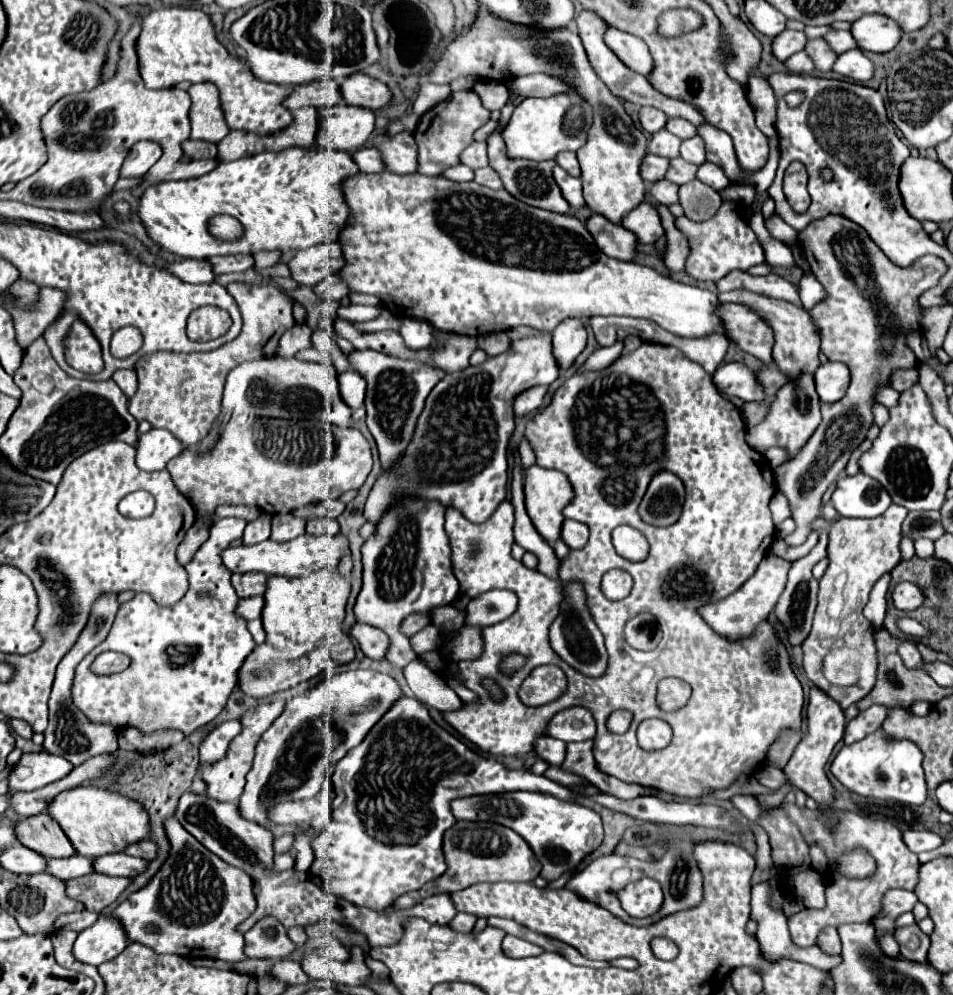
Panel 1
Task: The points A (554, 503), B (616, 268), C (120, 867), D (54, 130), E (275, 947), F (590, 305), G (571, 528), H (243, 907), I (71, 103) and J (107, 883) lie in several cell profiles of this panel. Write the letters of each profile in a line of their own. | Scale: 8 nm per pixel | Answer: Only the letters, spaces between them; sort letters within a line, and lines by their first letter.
A
B F
C
D I
E
G
H
J

